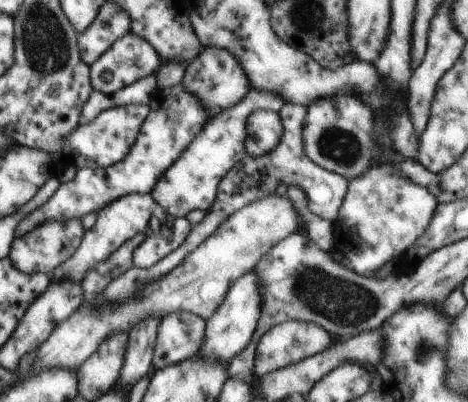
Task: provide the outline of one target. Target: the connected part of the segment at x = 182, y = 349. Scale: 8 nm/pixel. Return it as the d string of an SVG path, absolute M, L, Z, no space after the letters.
M185 311L169 313L166 317L161 318L156 336L157 345L154 348L153 365L163 369L163 367L167 367L171 363L177 364L193 358L201 348L205 327L205 320Z

